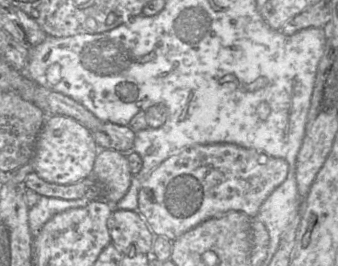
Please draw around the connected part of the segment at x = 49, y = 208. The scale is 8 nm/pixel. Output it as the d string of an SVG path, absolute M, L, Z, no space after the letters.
M41 196L39 202L31 207L28 212L29 229L33 238L39 234L43 225L54 215L67 209L85 207L90 201L87 199L66 200Z

